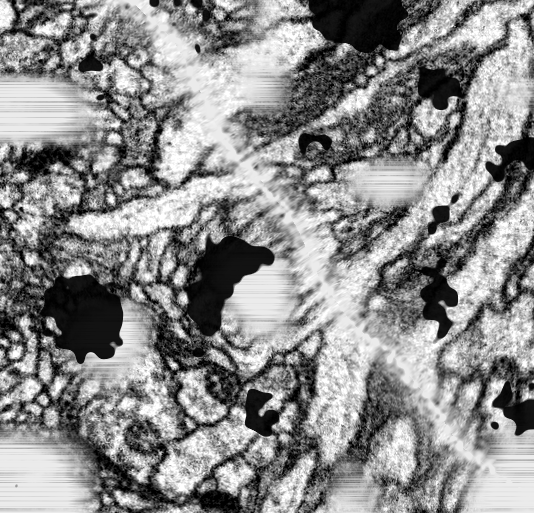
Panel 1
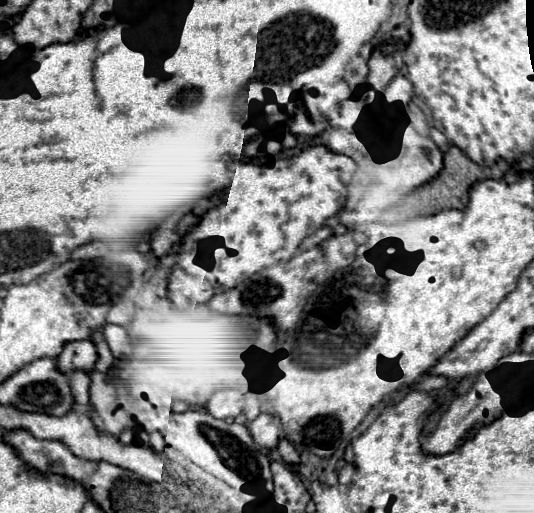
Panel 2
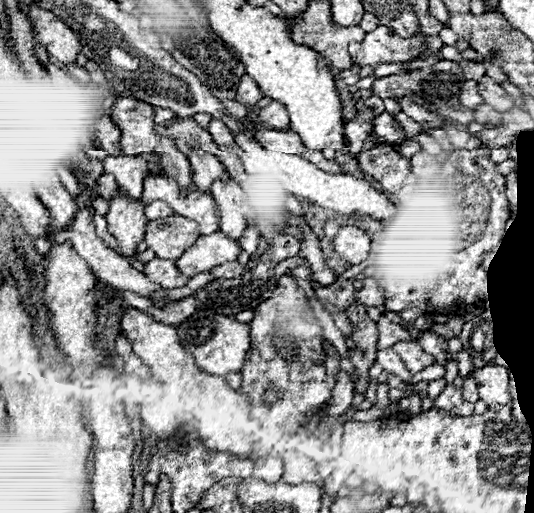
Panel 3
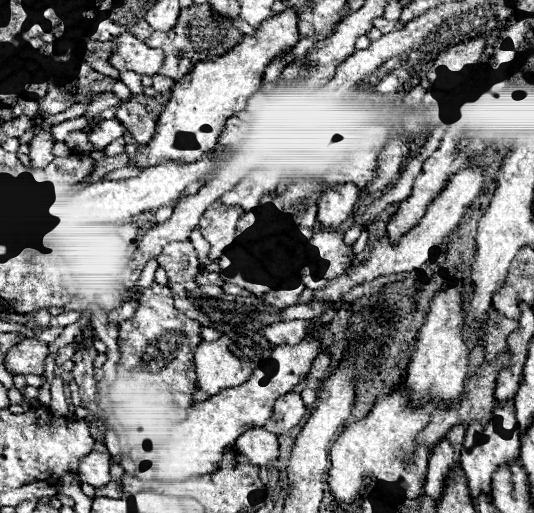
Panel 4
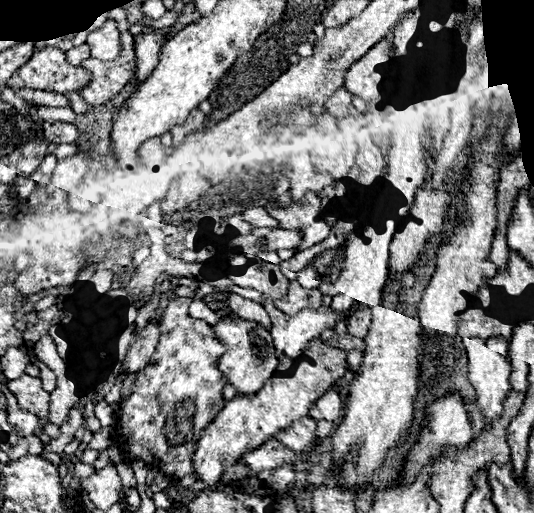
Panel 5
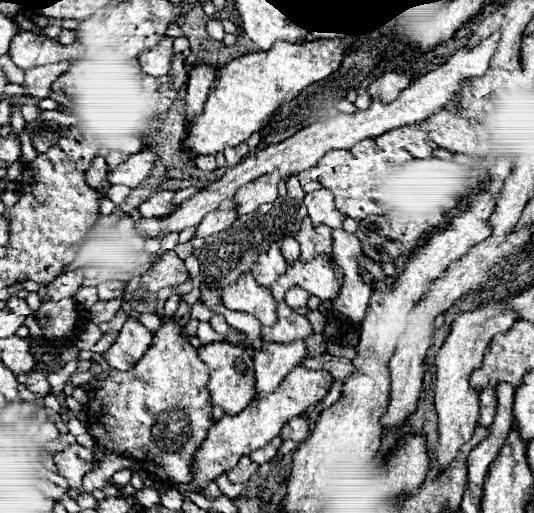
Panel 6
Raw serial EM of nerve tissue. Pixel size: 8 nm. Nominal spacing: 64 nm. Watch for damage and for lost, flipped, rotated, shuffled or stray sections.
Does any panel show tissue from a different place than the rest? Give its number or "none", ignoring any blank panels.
2

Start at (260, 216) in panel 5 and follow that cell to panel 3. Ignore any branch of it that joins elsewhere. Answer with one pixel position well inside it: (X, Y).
(158, 210)

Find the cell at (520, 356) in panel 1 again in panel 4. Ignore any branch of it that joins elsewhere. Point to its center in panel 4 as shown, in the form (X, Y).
(532, 274)

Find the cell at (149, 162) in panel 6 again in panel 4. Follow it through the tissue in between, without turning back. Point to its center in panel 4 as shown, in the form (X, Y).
(99, 137)

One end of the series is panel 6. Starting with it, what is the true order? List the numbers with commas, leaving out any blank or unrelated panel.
6, 5, 1, 3, 4

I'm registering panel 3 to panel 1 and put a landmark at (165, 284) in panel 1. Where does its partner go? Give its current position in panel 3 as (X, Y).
(263, 232)

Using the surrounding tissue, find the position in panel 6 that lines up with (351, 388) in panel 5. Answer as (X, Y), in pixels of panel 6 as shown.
(326, 406)

